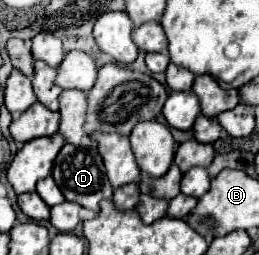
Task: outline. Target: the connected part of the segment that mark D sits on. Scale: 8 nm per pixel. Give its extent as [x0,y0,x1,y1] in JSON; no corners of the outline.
[52,144,112,212]

